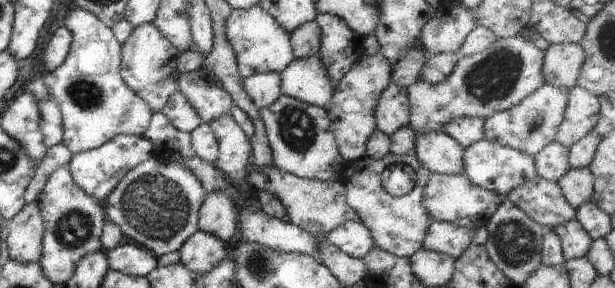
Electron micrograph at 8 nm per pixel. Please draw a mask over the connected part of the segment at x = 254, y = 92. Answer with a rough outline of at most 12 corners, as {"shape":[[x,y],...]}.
{"shape":[[279,74],[242,78],[248,99],[262,109],[281,94]]}

